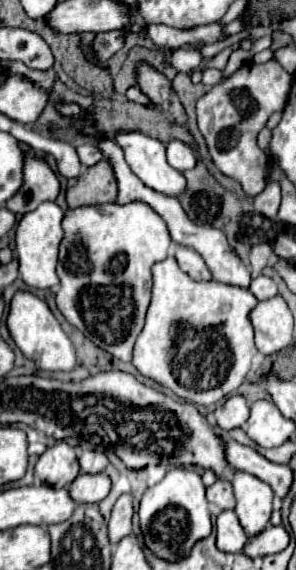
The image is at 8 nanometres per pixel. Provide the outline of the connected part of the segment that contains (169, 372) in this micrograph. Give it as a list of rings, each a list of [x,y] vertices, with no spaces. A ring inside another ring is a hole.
[[[174,256],[156,262],[152,266],[152,278],[152,300],[146,312],[146,324],[134,344],[132,364],[142,376],[162,384],[186,402],[220,402],[242,384],[246,372],[250,370],[252,356],[256,354],[250,312],[258,300],[268,300],[278,294],[276,282],[262,274],[252,280],[250,290],[224,286],[216,280],[196,282],[180,270]],[[178,322],[186,322],[186,328],[196,330],[196,334],[192,334],[196,342],[190,340],[190,334],[180,336],[180,350],[176,344]],[[186,348],[192,350],[184,352]]]

